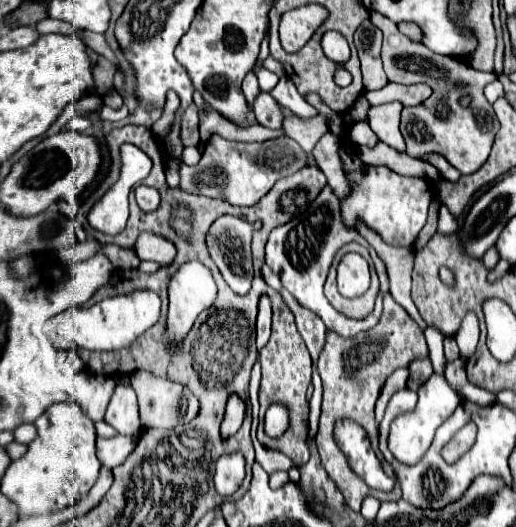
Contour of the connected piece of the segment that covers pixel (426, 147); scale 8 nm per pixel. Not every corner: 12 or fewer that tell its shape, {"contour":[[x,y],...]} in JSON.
{"contour":[[431,94],[405,106],[409,156],[445,156],[473,174],[491,152],[499,120],[481,94]]}

